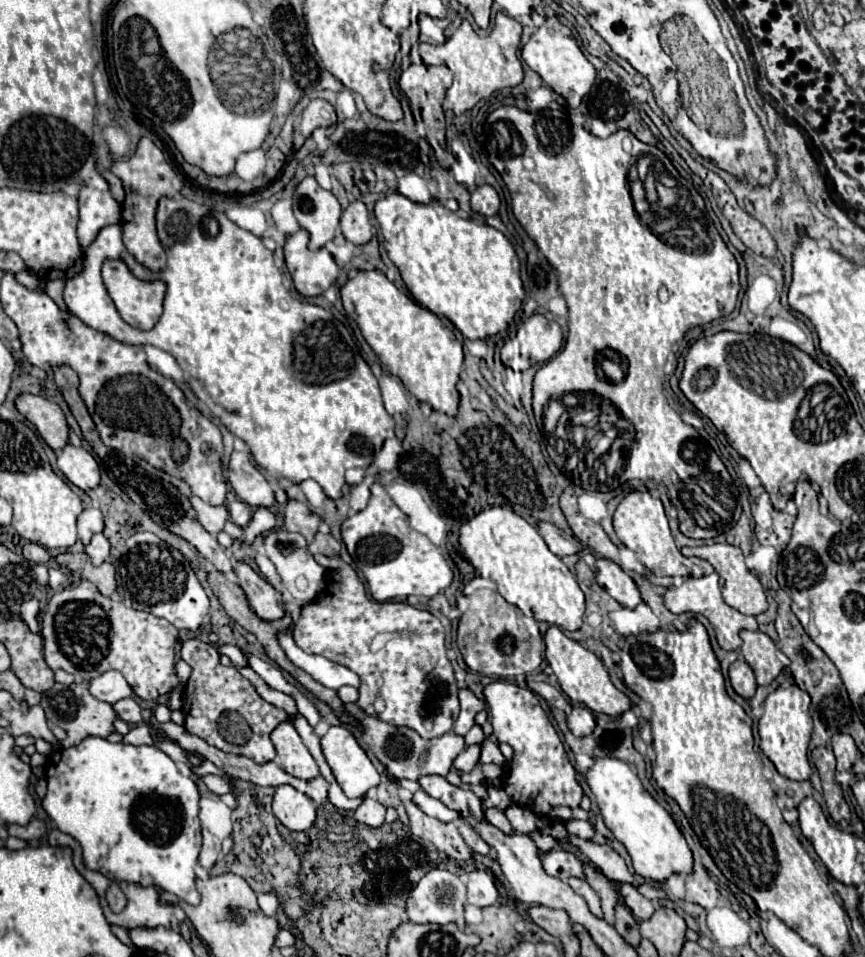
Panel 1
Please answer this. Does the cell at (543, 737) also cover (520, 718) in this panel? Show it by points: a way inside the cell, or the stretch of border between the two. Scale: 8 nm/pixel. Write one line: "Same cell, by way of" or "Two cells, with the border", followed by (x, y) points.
Same cell, by way of (535, 723)

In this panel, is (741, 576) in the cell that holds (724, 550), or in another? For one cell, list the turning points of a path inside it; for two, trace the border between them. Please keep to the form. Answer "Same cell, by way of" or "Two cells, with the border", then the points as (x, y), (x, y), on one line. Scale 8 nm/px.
Same cell, by way of (732, 552)

